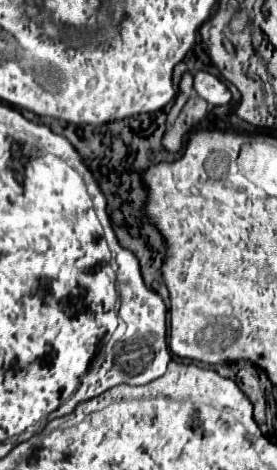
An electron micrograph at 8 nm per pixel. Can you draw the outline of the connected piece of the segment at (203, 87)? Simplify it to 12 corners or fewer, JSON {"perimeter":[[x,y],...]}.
{"perimeter":[[208,72],[194,74],[196,94],[208,106],[232,100],[228,86]]}

